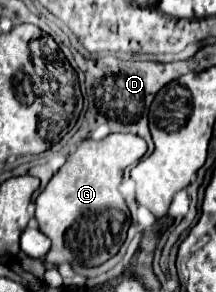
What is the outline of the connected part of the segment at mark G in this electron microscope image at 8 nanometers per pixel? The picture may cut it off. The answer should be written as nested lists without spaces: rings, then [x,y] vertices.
[[[108,134],[104,140],[80,142],[34,202],[40,232],[52,240],[46,262],[98,266],[120,250],[130,226],[130,210],[118,186],[124,168],[134,166],[144,154],[146,142],[134,134]]]

